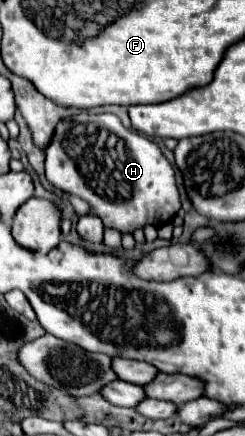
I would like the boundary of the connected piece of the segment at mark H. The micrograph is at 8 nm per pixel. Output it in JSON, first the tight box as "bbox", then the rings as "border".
{"bbox":[46,113,180,233],"border":[[[78,113],[74,117],[66,117],[56,125],[54,137],[46,149],[46,179],[58,189],[82,197],[92,205],[92,215],[100,215],[104,227],[114,227],[120,233],[132,233],[144,225],[168,223],[180,209],[180,193],[176,187],[176,175],[164,153],[156,143],[146,139],[144,135],[126,129],[120,119],[112,113],[90,115]]]}

